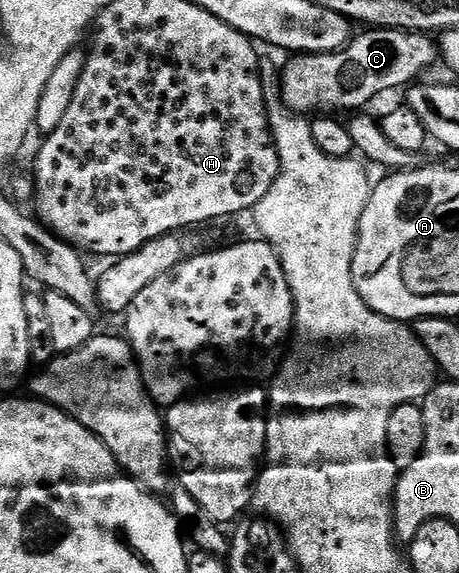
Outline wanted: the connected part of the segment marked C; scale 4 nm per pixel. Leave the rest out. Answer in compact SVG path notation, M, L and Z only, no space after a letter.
M371 27L360 35L352 36L350 42L343 46L342 49L338 49L335 53L300 53L290 58L291 62L286 66L285 64L281 69L281 80L279 82L279 90L283 92L282 101L288 105L289 108L295 113L301 113L304 115L314 114L316 111L339 111L335 109L355 109L351 111L363 111L367 104L370 103L374 97L379 97L382 93L387 93L390 89L400 89L400 91L406 90L412 83L418 82L419 77L431 64L436 60L437 62L441 57L441 50L437 44L434 36L428 35L423 31L412 31L410 29L384 29L382 27Z

